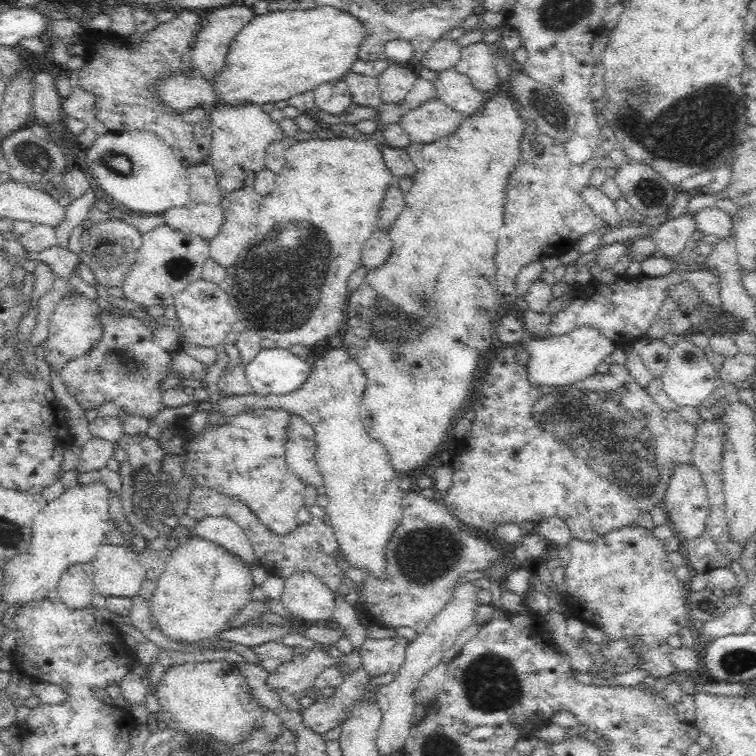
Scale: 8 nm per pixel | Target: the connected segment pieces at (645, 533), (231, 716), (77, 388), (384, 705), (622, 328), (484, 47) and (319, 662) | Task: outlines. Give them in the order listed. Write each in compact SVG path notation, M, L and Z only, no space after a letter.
M630 524L590 542L581 542L572 538L566 546L570 551L571 559L565 562L564 586L567 596L564 606L568 608L570 616L584 621L586 626L602 629L604 633L602 645L620 639L628 639L636 643L640 649L639 664L636 664L636 669L646 670L650 672L649 676L657 679L668 678L672 672L675 672L675 668L669 657L672 648L667 638L680 628L693 623L686 604L689 594L688 584L680 582L674 575L674 565L670 563L668 553L664 549L666 544L659 540L652 530Z
M227 661L187 662L166 669L155 696L160 704L161 726L182 734L211 736L228 746L246 740L248 732L261 728L270 740L280 734L282 719L250 695L251 682L246 681L238 665Z
M101 310L101 339L84 356L69 360L60 370L66 390L83 411L106 402L126 411L128 417L138 415L150 421L165 409L161 382L170 374L170 360L181 352L179 329L162 324L144 325L130 314Z
M472 581L458 584L450 602L430 621L422 634L419 634L414 641L409 642L402 668L389 678L379 681L376 689L376 701L381 712L381 721L377 728L375 741L380 755L392 754L405 745L412 726L410 720L412 720L415 706L412 694L414 690L419 689L424 674L443 661L444 652L452 648L458 634L474 624L476 609L479 606L476 594L479 590L481 590L480 587L476 587Z
M707 268L694 271L672 271L661 277L645 277L637 271L628 276L617 276L617 281L612 285L604 285L598 279L590 279L583 285L578 285L571 295L570 302L561 311L551 317L547 328L552 336L562 336L572 332L580 326L597 328L599 333L610 340L614 340L617 347L633 346L636 340L646 336L660 305L669 293L669 286L690 283L700 299L708 303L712 311L720 310L721 300L719 297L719 277L714 276Z
M482 41L470 44L470 46L463 48L461 58L454 68L468 76L478 90L489 95L500 87L493 55L488 44L484 44Z
M318 647L304 649L300 655L294 655L270 673L266 683L276 692L286 689L292 696L296 696L301 690L311 687L328 666L337 663L340 663L338 657L332 657Z

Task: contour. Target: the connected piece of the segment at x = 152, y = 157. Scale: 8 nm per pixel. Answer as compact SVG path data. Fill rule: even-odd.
M138 130L104 133L90 148L83 148L81 164L90 179L129 213L158 215L189 201L190 185L183 164L154 133Z

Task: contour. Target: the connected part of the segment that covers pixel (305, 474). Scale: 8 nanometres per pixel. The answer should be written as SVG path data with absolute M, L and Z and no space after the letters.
M291 414L291 424L287 427L285 439L285 456L288 467L305 485L312 484L312 486L320 488L323 486L323 478L317 466L316 452L315 429L301 417Z

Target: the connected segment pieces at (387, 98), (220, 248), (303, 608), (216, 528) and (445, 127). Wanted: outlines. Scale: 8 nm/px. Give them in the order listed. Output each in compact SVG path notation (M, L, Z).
M391 64L377 76L383 105L401 103L413 89L418 75L412 69Z
M246 186L246 188L224 195L221 201L224 220L219 233L212 238L209 243L210 257L212 257L216 263L226 268L232 266L240 254L242 254L242 250L246 248L249 240L252 240L252 238L256 236L256 213L262 201L263 197L257 194L251 186Z
M298 572L285 579L281 601L302 621L328 622L335 609L334 591L315 574Z
M216 516L204 518L204 520L198 521L194 531L196 536L230 550L248 566L254 562L255 554L252 545L240 526L233 520Z
M436 98L404 113L399 124L412 143L426 144L455 133L465 118L465 115Z

